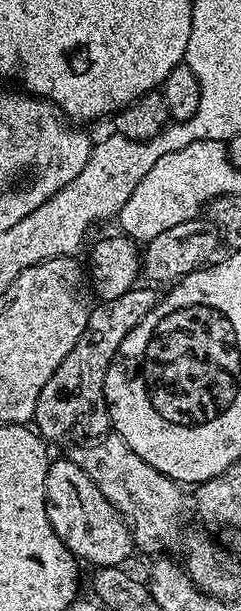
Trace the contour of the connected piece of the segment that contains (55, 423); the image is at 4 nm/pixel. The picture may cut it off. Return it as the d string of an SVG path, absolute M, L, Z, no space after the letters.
M137 284L113 300L98 301L94 305L87 320L87 328L83 328L83 336L79 336L75 348L67 352L63 364L55 368L51 380L43 384L43 392L39 392L32 425L42 438L53 443L76 430L81 434L93 434L89 436L110 433L109 406L105 402L107 368L113 363L113 357L125 337L145 319L147 312L151 312L151 308L155 308L159 301L159 294L153 291L156 289L152 285L144 285Z

